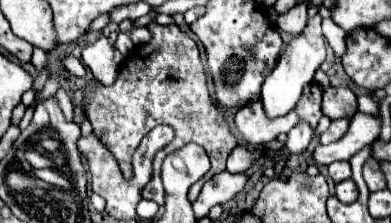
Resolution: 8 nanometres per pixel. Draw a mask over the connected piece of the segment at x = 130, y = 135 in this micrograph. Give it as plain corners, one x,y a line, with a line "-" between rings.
151,23
149,27
153,41
147,45
137,45
129,53
129,57
125,57
119,77
111,87
99,87
89,93
85,113
93,127
93,133
111,151
111,155
119,163
121,173
127,179
131,179
131,157
139,141
157,125
171,125
175,129
175,139
156,154
151,181
143,189
143,199
151,199
159,207
165,203
161,179
161,165
165,157
187,143
201,145
211,159
211,169
189,189
189,201
193,203
205,182
225,169
225,159
237,145
237,139
231,133
225,115
209,95
207,75
201,65
197,43
187,37
187,33
183,33
177,25

